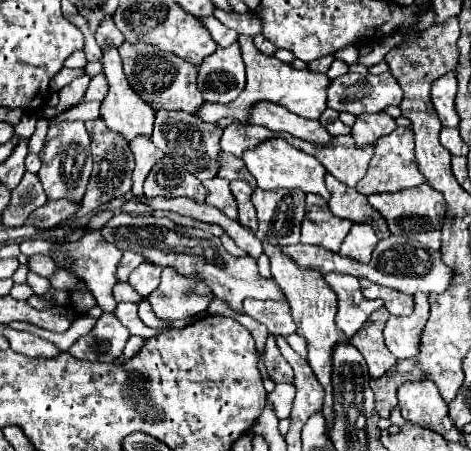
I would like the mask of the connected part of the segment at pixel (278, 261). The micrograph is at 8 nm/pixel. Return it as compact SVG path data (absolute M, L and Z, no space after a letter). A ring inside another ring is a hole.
M264 242L264 254L270 258L270 268L272 268L272 278L276 280L276 284L280 286L280 290L284 292L290 310L292 310L292 318L296 322L296 334L306 338L308 342L308 364L314 370L314 374L318 376L320 384L324 386L326 398L324 398L324 408L322 414L326 418L326 432L332 430L332 422L334 422L334 400L332 400L332 350L336 344L346 342L348 338L342 334L342 330L338 330L338 326L334 324L334 316L338 310L338 302L336 302L336 294L332 292L332 288L324 282L322 274L318 270L300 270L286 254L282 254L282 250L278 246L272 246L268 242Z

